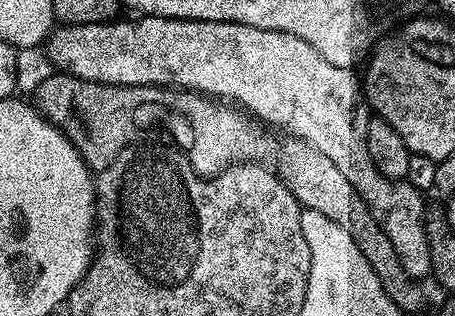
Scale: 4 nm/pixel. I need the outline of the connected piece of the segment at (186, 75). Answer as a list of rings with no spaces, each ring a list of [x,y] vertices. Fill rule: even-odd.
[[[138,16],[135,19],[135,22],[103,20],[79,26],[62,24],[47,37],[44,49],[61,73],[89,82],[106,82],[109,86],[168,86],[196,90],[218,100],[229,100],[251,115],[256,114],[254,116],[263,123],[272,122],[286,130],[287,135],[302,138],[316,148],[316,152],[328,156],[328,160],[344,172],[352,188],[360,192],[364,204],[368,204],[372,216],[380,228],[384,228],[384,236],[392,240],[392,248],[396,248],[396,256],[400,256],[400,264],[404,264],[411,278],[422,280],[430,274],[432,256],[428,256],[423,191],[405,180],[384,177],[376,164],[372,164],[366,139],[372,111],[363,93],[363,83],[358,74],[354,75],[353,69],[328,64],[328,60],[324,60],[312,44],[288,32],[245,26],[239,22],[195,22],[185,18],[153,16]]]

